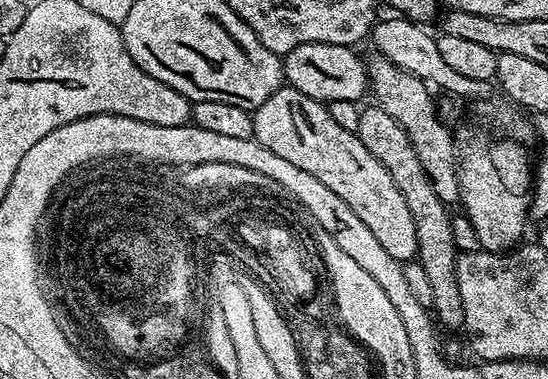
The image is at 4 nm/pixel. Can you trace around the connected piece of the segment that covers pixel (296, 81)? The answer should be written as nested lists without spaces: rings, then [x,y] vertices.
[[[302,43],[302,47],[294,47],[294,51],[283,54],[284,80],[291,88],[302,91],[302,95],[310,95],[315,101],[359,102],[370,86],[365,58],[360,58],[356,52],[350,45]]]

